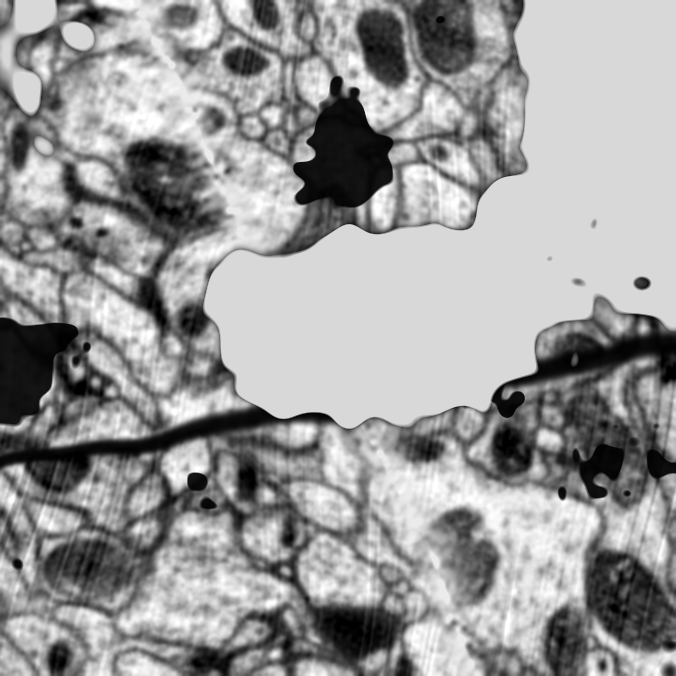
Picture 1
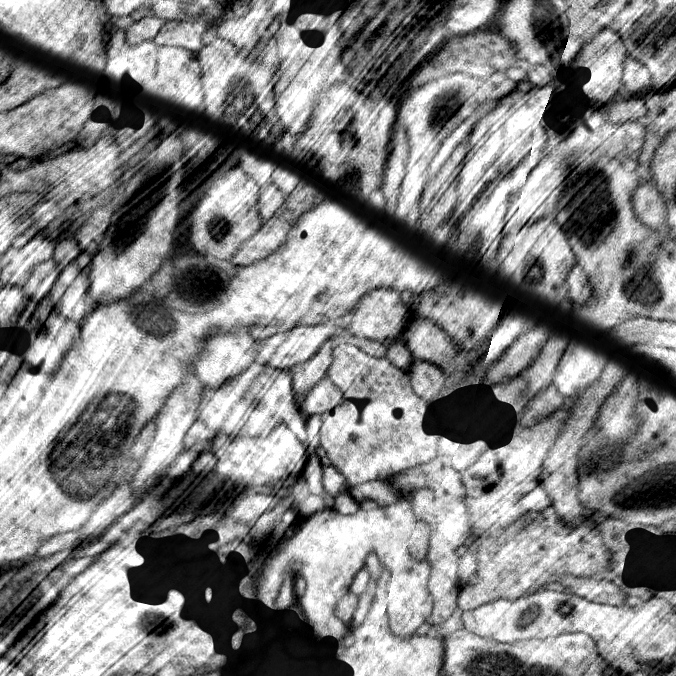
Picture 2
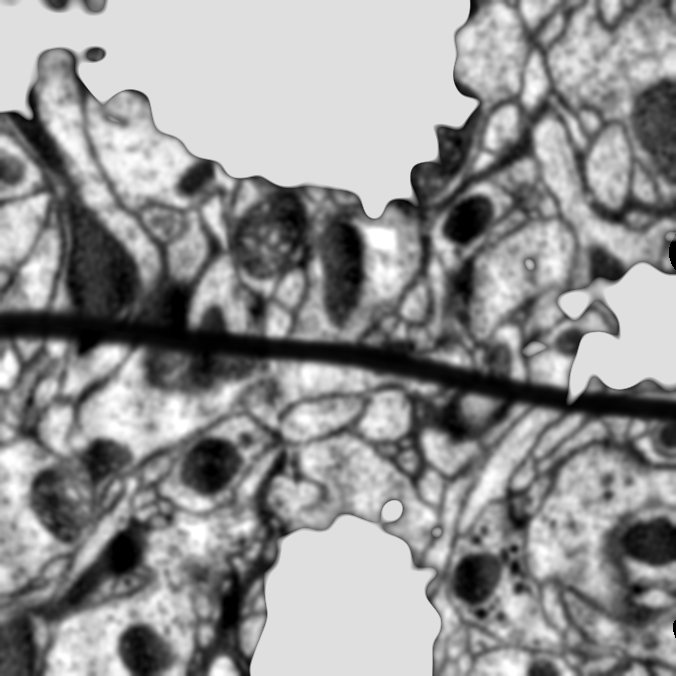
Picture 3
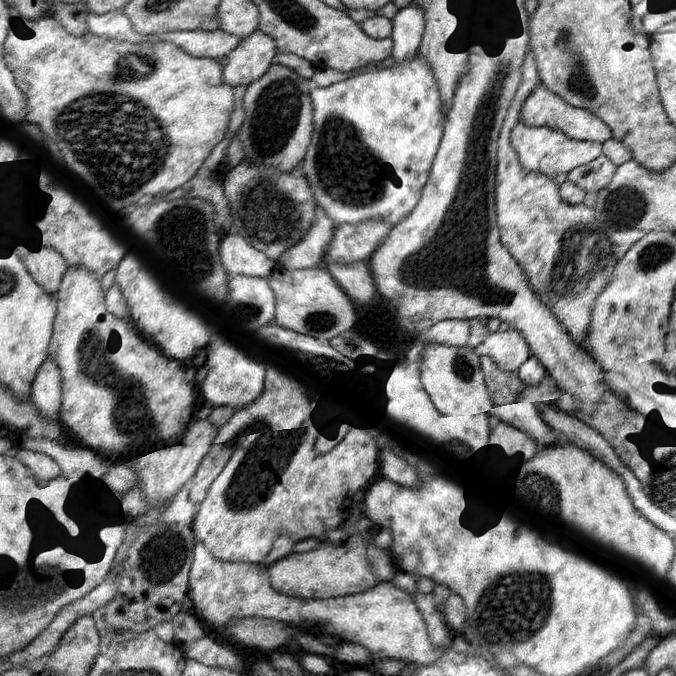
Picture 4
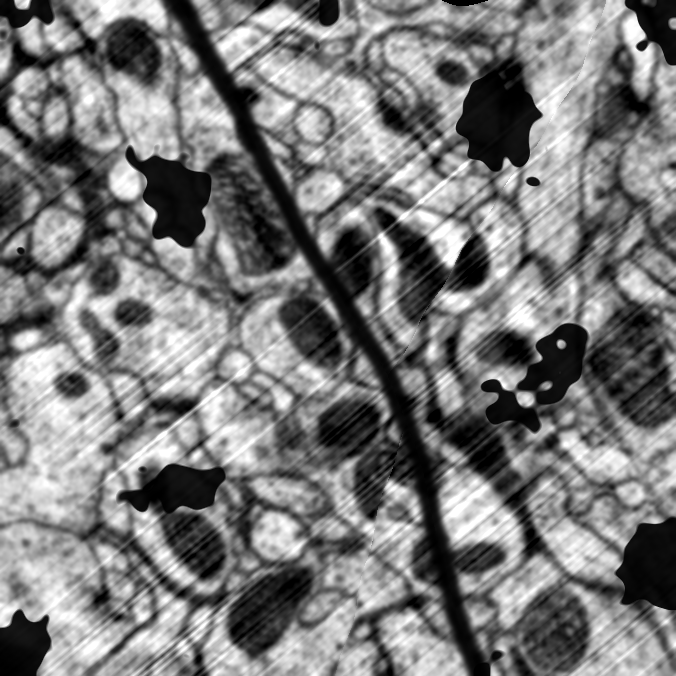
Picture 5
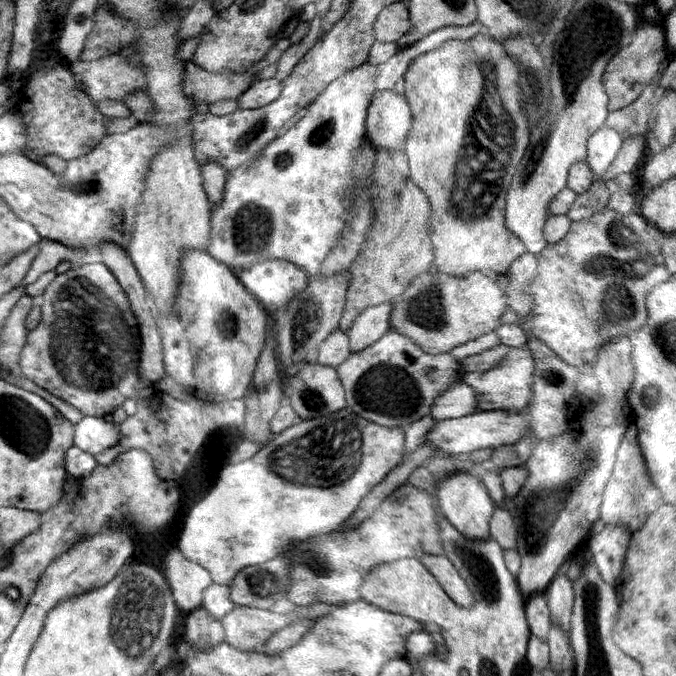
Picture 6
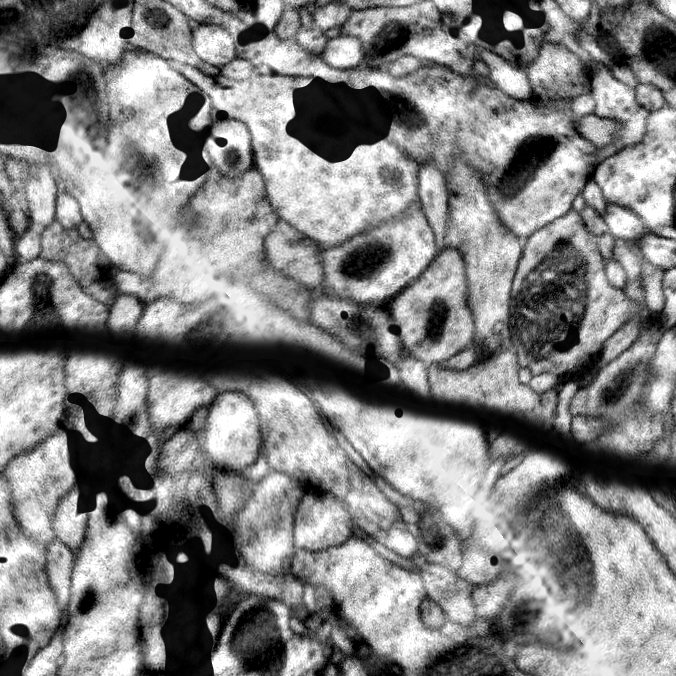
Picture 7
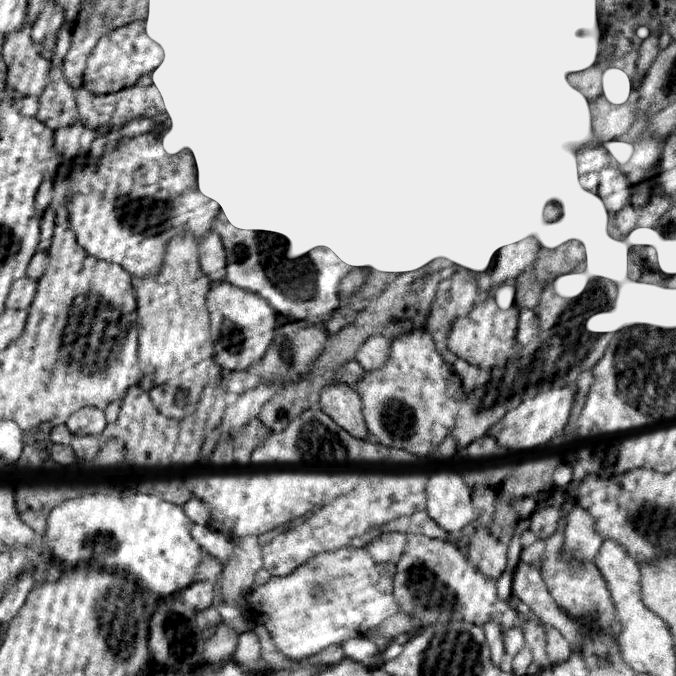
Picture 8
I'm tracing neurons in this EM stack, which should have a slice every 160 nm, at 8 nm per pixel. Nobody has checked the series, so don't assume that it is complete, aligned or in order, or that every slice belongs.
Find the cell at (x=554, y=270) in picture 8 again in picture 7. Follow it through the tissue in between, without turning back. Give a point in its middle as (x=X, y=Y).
(x=82, y=256)

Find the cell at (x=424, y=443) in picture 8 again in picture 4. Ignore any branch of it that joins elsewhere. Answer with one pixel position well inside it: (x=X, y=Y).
(x=252, y=306)

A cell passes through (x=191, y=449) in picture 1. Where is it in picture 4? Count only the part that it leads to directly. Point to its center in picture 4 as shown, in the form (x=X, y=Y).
(x=232, y=376)

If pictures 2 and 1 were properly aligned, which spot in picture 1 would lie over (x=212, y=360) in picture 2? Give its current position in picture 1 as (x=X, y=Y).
(x=358, y=513)

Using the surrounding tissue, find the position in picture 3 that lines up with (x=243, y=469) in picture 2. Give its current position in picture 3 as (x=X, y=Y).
(x=185, y=519)

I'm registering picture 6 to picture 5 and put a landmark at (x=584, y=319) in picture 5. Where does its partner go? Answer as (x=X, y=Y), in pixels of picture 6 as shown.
(x=125, y=287)

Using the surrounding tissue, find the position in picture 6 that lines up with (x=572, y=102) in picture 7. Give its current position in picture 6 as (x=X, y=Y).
(x=52, y=146)

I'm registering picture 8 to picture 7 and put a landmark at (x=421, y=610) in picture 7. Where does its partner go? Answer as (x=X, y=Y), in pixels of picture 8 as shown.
(x=261, y=619)

